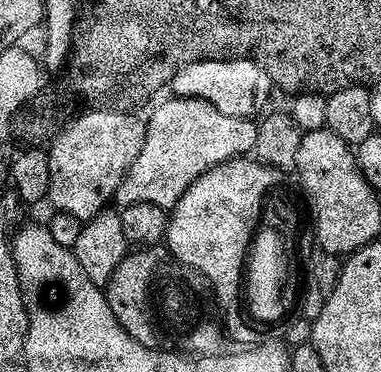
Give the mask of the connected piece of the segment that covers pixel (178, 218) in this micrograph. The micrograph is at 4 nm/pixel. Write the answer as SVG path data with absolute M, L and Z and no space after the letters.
M234 158L232 160L226 160L224 164L217 164L214 166L214 168L208 168L204 172L204 174L199 177L199 179L197 179L195 182L191 182L191 186L187 186L187 190L179 198L179 202L168 213L169 225L167 227L165 227L165 238L164 238L163 244L164 244L164 247L167 249L167 252L168 252L167 247L169 247L169 252L171 254L170 257L172 257L172 259L174 261L189 260L189 266L196 266L196 268L202 269L205 274L206 281L208 281L208 283L211 285L213 292L218 293L218 294L222 295L222 297L223 297L223 306L221 308L229 308L229 312L237 312L237 304L233 304L233 300L237 300L237 267L239 267L239 265L241 265L241 248L245 248L245 236L249 236L249 224L253 224L253 212L257 212L257 196L261 196L261 188L265 188L265 184L269 184L271 182L269 180L270 174L271 174L270 165L264 164L256 158Z

